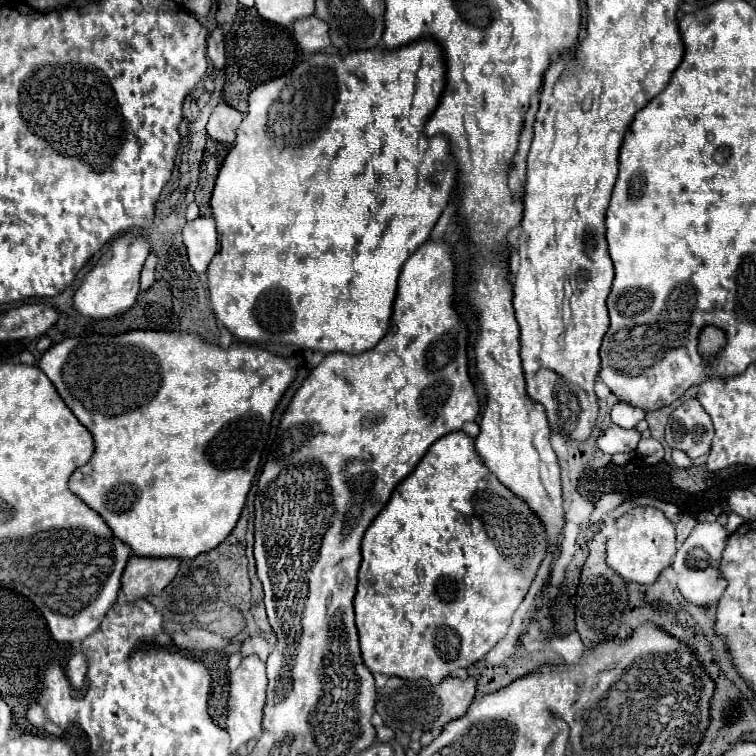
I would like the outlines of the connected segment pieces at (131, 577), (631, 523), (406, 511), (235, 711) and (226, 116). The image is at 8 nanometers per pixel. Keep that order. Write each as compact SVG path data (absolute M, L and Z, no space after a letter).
M130 556L122 574L122 592L128 602L160 594L176 576L178 558L140 558Z
M636 506L616 520L616 534L606 544L606 564L626 582L652 584L676 554L676 530L662 510L652 506Z
M462 430L442 436L430 446L430 450L418 462L414 472L398 484L388 504L384 506L384 510L376 516L376 520L370 524L370 528L364 534L362 566L358 572L358 592L354 598L356 626L360 634L364 664L372 672L380 672L386 676L400 676L408 680L426 678L432 684L440 684L442 678L450 676L458 668L468 668L472 662L480 660L490 648L494 648L500 638L506 636L506 630L512 622L512 614L520 606L532 580L536 578L536 572L540 568L540 562L544 560L544 554L546 554L546 534L544 534L542 522L534 516L534 512L530 514L530 508L520 498L514 498L514 494L506 486L502 486L498 478L482 464L482 460L478 458L474 450L474 440Z
M250 654L250 656L242 658L240 668L236 668L230 674L230 698L228 698L226 732L230 734L232 748L238 748L252 738L260 738L260 734L262 734L262 712L264 712L264 704L266 704L266 684L268 684L266 682L266 666L256 654Z
M220 102L214 108L214 112L212 112L210 120L208 120L206 130L208 130L210 138L214 138L218 142L234 142L236 128L242 122L242 118L244 118L242 112L238 112L236 108L228 106L226 102Z

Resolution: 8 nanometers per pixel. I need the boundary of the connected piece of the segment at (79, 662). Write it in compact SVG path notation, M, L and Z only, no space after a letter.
M76 652L66 664L66 678L74 690L82 690L84 674L86 674L86 658L80 652Z

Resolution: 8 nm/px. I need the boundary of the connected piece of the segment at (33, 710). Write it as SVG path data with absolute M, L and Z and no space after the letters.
M32 704L32 706L30 706L30 710L28 710L28 720L30 720L34 726L38 726L38 728L42 728L42 726L48 722L48 718L46 718L46 714L44 714L44 708L42 708L40 704Z

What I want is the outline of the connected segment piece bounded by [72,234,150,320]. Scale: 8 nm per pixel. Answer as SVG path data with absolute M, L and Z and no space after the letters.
M132 234L116 238L116 242L110 246L110 250L86 274L80 288L74 292L72 302L74 302L76 312L84 318L94 318L94 320L112 318L116 314L126 312L136 302L140 270L142 270L142 264L148 254L150 254L150 246L146 244L144 238L132 236Z

